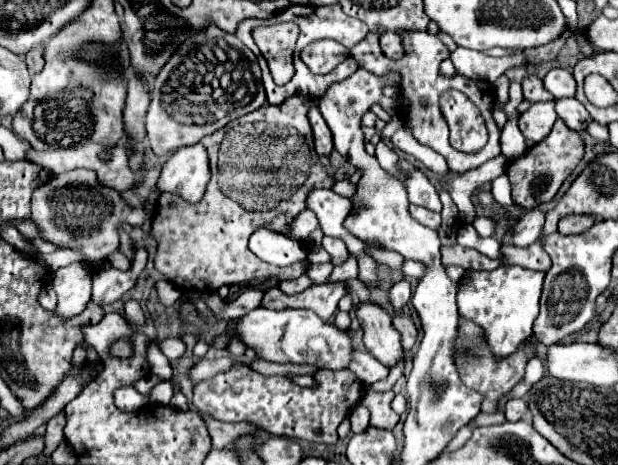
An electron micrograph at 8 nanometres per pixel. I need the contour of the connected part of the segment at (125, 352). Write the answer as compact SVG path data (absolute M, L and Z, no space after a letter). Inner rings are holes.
M121 338L121 340L115 340L109 348L109 354L115 356L115 358L129 358L133 354L133 346L127 338Z

